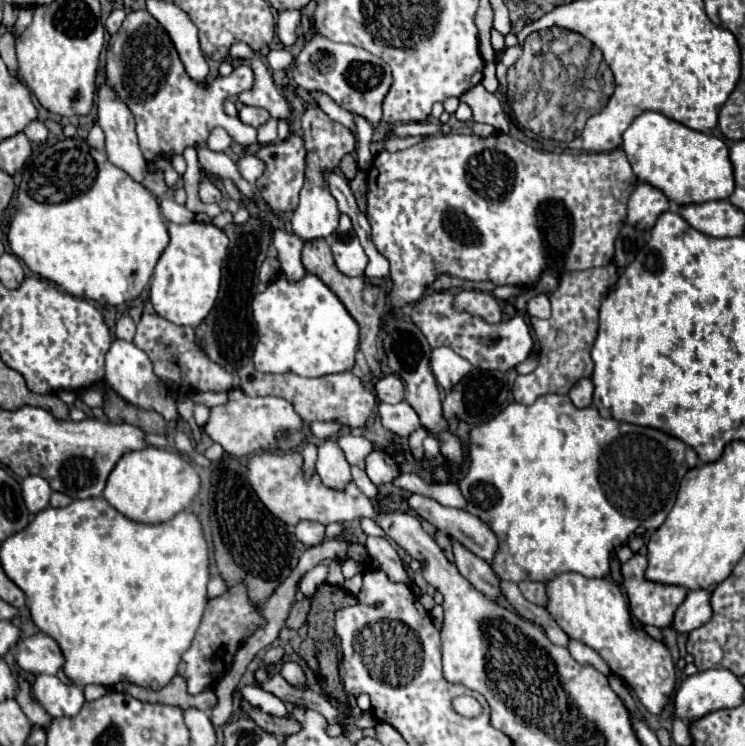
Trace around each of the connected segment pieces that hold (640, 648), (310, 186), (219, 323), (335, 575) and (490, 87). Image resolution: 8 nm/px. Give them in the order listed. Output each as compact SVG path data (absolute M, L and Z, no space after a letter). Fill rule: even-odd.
M561 573L551 581L545 581L547 611L557 625L569 635L597 651L609 665L615 677L619 677L653 715L659 715L675 691L675 663L669 649L649 637L631 619L627 601L613 581L587 579L577 573Z
M311 107L305 111L303 119L303 139L305 139L305 147L307 147L307 157L305 157L305 185L301 189L299 195L299 205L293 213L291 225L293 225L293 233L297 237L301 237L303 241L313 241L313 239L325 239L329 237L339 223L339 209L337 209L337 201L333 199L331 191L329 191L329 183L325 179L327 173L335 171L343 159L343 155L353 153L355 151L355 135L335 123L333 119L329 119L327 113L323 113L319 107Z
M253 217L243 227L235 227L231 223L223 231L229 235L231 245L229 245L225 269L223 269L223 279L219 289L221 293L213 311L197 327L197 341L201 343L201 347L205 347L207 355L215 363L221 363L225 369L233 371L251 363L253 349L257 343L255 321L253 321L249 305L253 301L255 285L257 285L257 261L263 261L267 257L267 249L271 243L271 227L259 217Z
M331 561L331 563L329 563L329 577L327 577L327 581L329 581L331 585L341 585L341 583L343 583L343 573L341 573L339 561Z
M493 61L485 63L485 67L483 67L483 81L481 81L481 85L483 85L487 91L497 91L499 83L497 83L497 79L495 79L495 63L493 63Z

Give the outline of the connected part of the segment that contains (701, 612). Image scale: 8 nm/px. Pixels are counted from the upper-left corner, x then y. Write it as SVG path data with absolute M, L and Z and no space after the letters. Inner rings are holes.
M709 589L689 591L683 605L677 609L677 615L673 619L673 629L677 633L689 633L707 623L711 615L713 615L711 591Z

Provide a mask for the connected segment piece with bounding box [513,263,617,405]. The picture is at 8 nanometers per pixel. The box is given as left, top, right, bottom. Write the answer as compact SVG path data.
M613 263L603 265L597 269L587 271L573 271L561 275L559 289L549 295L553 315L549 319L531 319L535 335L539 339L539 365L529 375L517 375L513 383L513 397L517 403L531 405L537 397L547 393L569 393L573 383L583 377L591 377L593 361L591 361L591 347L597 337L597 315L599 303L617 283L617 267Z

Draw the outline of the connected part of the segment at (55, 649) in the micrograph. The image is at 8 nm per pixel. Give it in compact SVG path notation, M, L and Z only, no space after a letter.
M37 633L33 637L23 637L17 643L17 663L23 671L35 675L57 675L57 671L65 663L65 657L59 645L49 635Z

